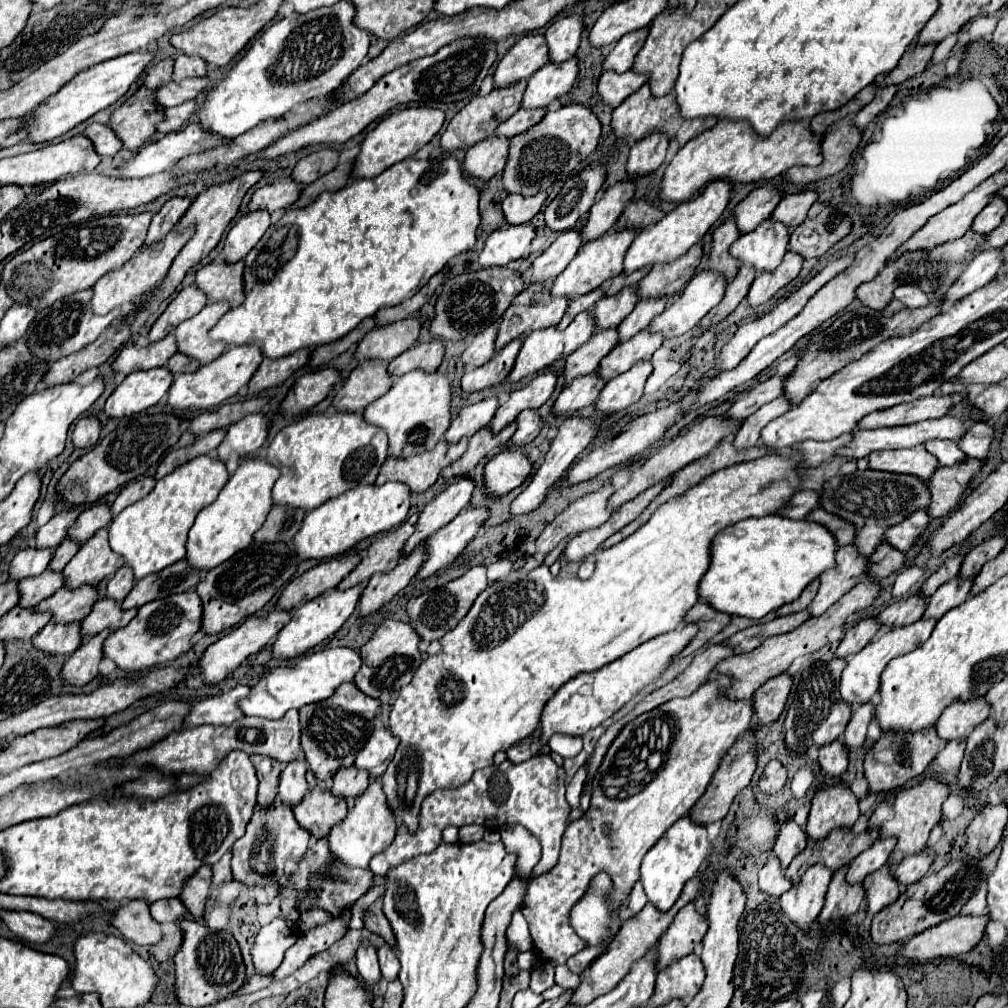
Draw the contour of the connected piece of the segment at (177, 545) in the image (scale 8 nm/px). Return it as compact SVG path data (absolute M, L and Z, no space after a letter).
M200 455L176 467L170 475L162 477L144 499L132 503L118 517L112 519L108 527L110 547L132 567L136 581L184 559L186 535L196 515L218 497L226 481L228 471L224 463L216 457L212 459L210 455Z

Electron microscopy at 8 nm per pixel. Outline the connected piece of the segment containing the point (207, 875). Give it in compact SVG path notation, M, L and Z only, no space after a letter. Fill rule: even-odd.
M204 865L200 867L184 885L180 899L186 905L186 909L194 915L194 917L202 917L204 909L206 909L206 899L212 887L212 867Z

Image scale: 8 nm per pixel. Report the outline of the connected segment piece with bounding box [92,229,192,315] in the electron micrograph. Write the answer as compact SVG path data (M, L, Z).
M172 229L164 241L150 245L146 249L142 249L138 255L134 255L130 261L124 263L122 269L108 273L106 277L98 279L98 283L92 287L92 311L96 315L104 315L116 307L128 309L130 303L134 303L134 299L146 291L150 291L152 287L158 285L158 281L162 281L174 261L174 257L178 255L178 251L184 247L184 243L190 239L192 231L186 231L182 235L176 233L176 229Z

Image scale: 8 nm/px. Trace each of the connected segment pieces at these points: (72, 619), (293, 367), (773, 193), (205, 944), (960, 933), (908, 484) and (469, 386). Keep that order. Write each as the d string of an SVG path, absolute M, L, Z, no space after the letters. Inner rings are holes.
M80 587L80 589L58 589L52 597L42 601L34 607L38 613L50 613L54 623L76 623L82 621L96 601L94 587Z
M302 349L296 351L294 355L288 355L286 359L276 359L276 361L264 359L264 363L258 367L258 371L248 383L248 393L258 395L266 389L282 385L294 371L298 371L308 363L308 357L310 357L310 349Z
M758 187L746 199L742 199L734 209L734 217L740 233L742 235L748 233L750 229L756 229L764 219L768 219L774 207L780 203L780 199L782 199L780 191L772 187Z
M184 919L180 927L184 931L184 941L176 953L178 1001L188 1007L206 1007L238 991L246 981L246 965L234 935L228 931L212 931L190 919Z
M956 915L950 921L930 927L902 943L898 955L912 963L924 963L936 957L966 953L980 941L986 923L988 917Z
M856 471L852 475L836 475L826 481L822 489L822 509L848 519L856 525L856 541L860 553L872 555L878 549L878 543L886 541L882 535L894 523L902 523L906 515L912 515L918 509L926 509L930 503L930 491L926 491L926 481L916 475L894 475L888 471Z
M522 337L510 341L486 365L476 367L476 369L468 369L462 377L462 393L470 395L470 393L476 393L476 391L482 391L482 389L488 389L492 385L502 383L514 365L514 359L516 359L520 345L522 345Z

